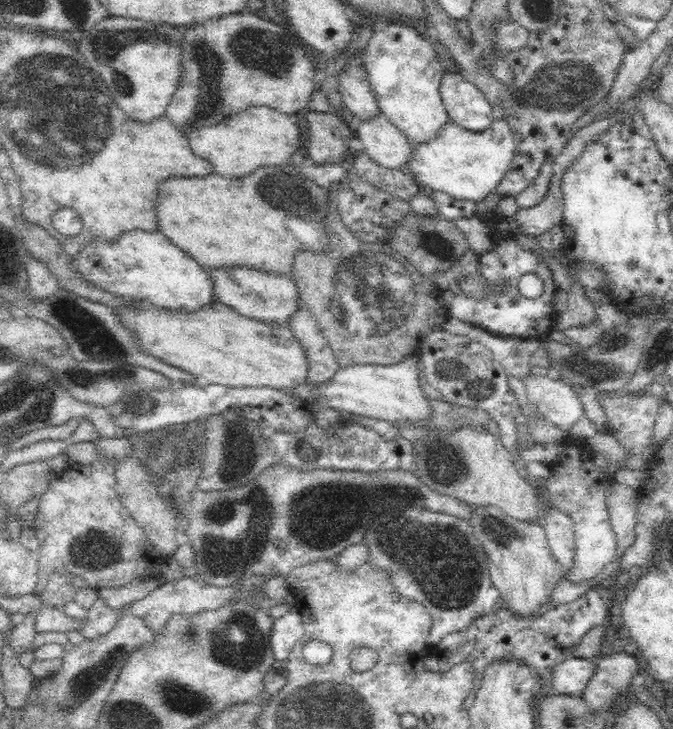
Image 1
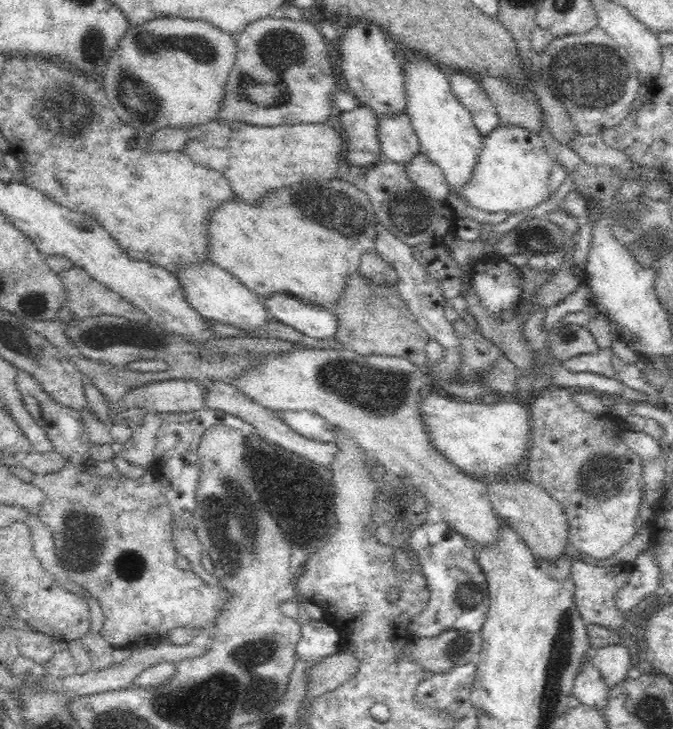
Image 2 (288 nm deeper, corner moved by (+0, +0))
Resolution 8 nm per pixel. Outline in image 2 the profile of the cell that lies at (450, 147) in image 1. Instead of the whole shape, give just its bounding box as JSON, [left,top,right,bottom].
[458,126,568,216]

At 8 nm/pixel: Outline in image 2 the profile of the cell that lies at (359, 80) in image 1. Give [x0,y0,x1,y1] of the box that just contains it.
[378,112,422,166]

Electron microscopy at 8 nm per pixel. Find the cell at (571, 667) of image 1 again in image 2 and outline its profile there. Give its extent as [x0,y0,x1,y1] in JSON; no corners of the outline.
[592,644,634,686]

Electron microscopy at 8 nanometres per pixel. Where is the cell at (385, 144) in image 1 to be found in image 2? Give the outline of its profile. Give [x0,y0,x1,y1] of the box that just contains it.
[404,152,452,204]

